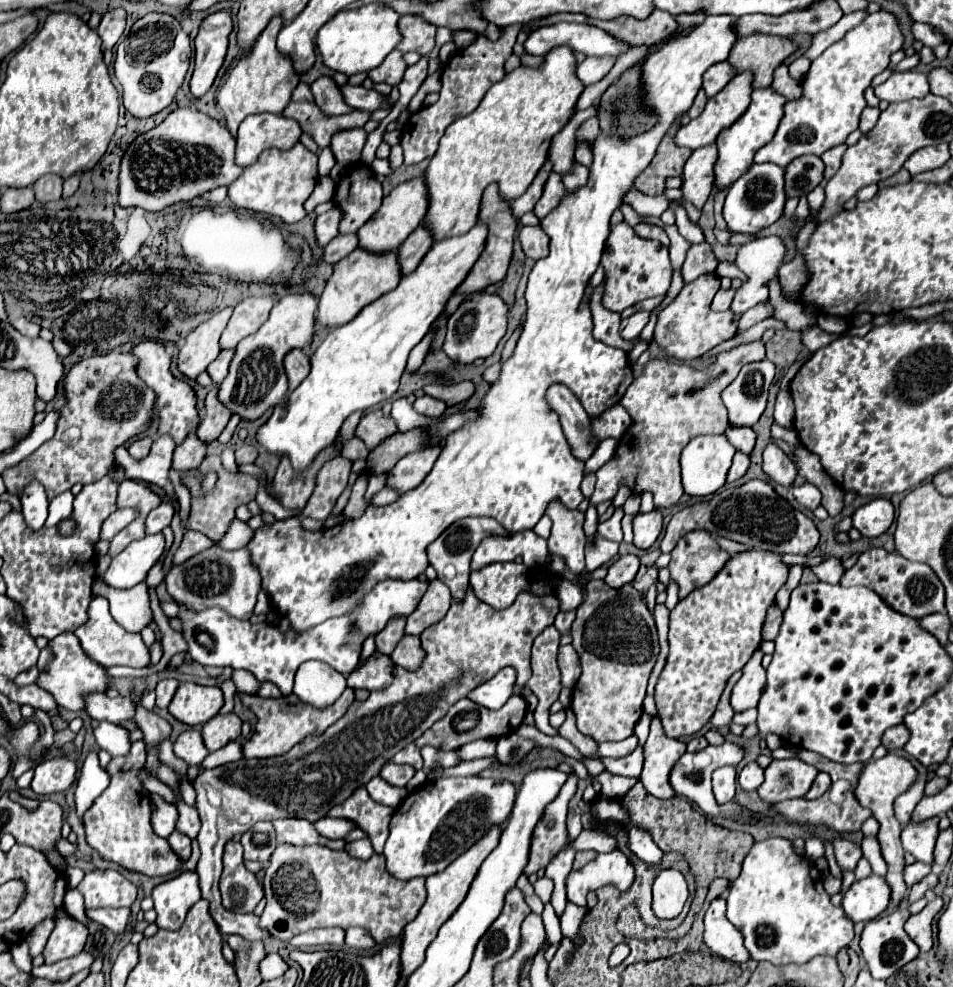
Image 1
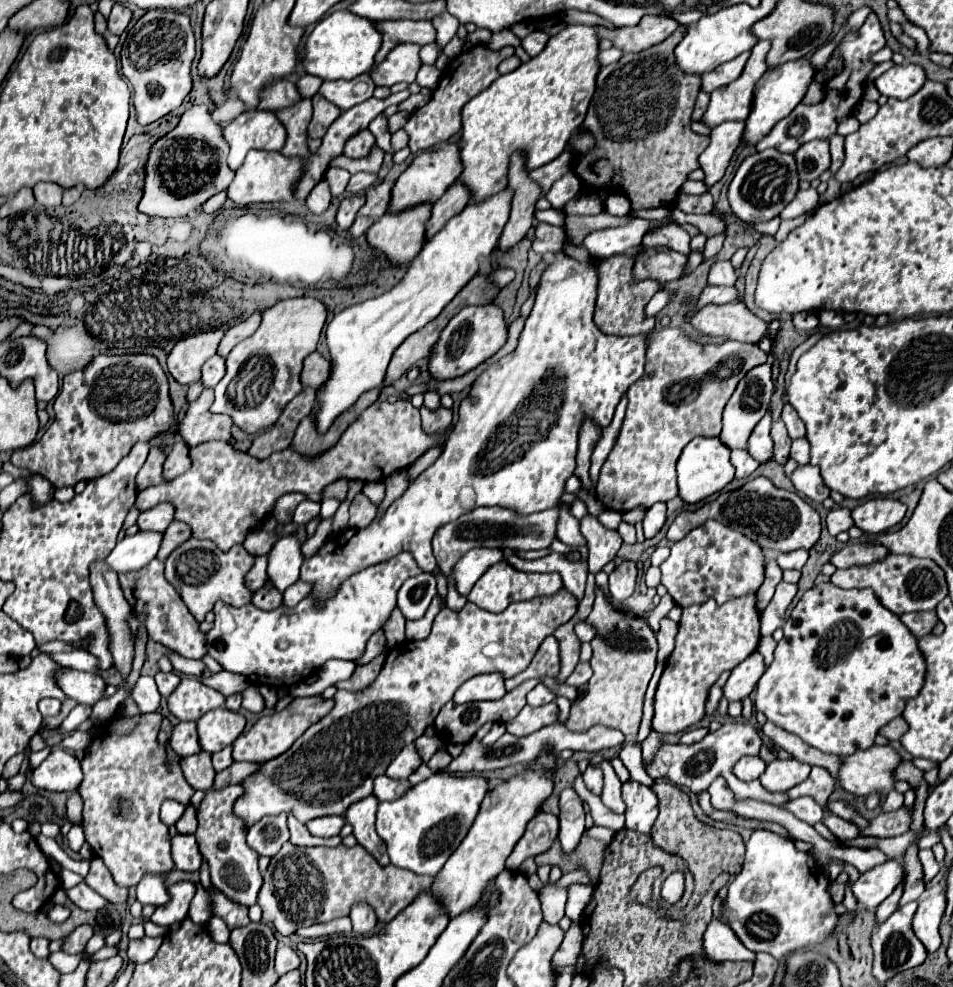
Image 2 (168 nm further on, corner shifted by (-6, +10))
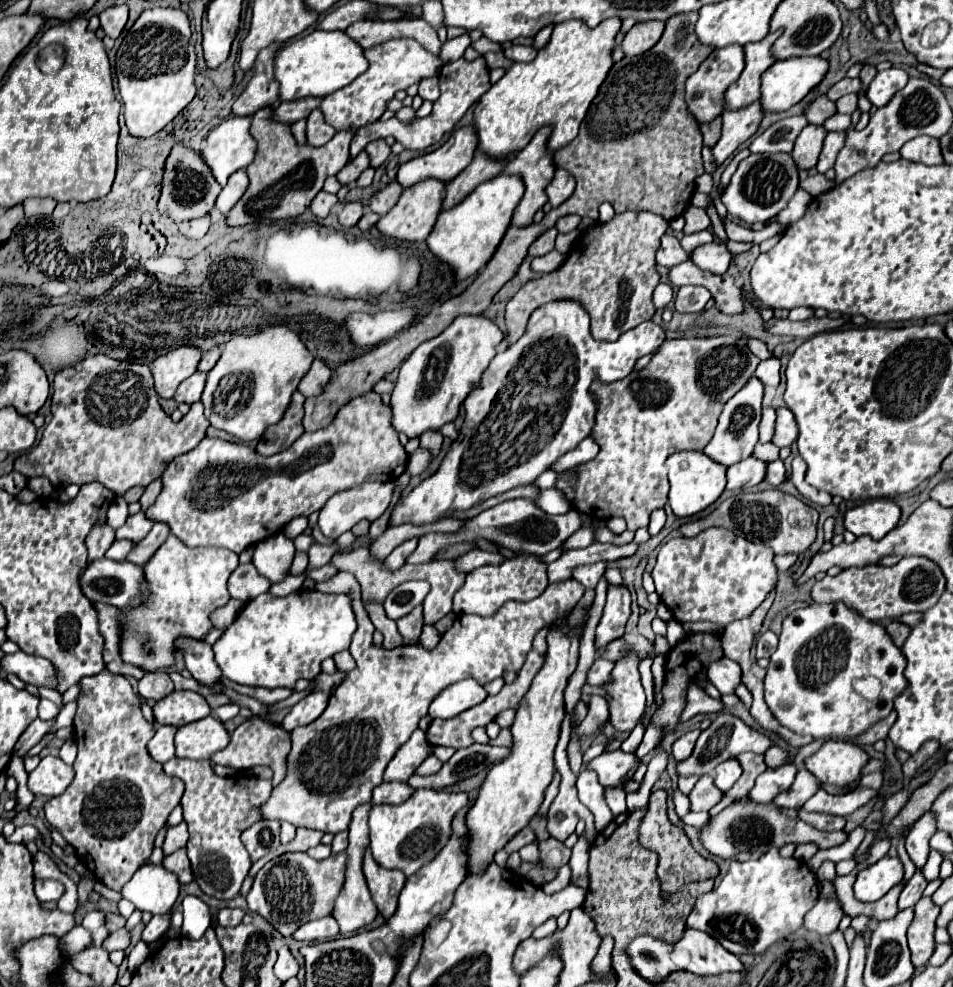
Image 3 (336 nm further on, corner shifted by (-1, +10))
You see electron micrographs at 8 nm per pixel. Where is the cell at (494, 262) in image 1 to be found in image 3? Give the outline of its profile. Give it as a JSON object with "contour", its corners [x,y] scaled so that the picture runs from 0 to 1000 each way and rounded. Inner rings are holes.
{"contour":[[[567,130],[556,142],[556,146],[550,152],[546,152],[539,158],[539,162],[535,162],[535,166],[531,166],[531,170],[527,172],[527,176],[548,178],[548,184],[552,188],[552,195],[544,211],[539,213],[539,223],[535,225],[535,229],[541,231],[556,229],[562,213],[567,213],[575,205],[571,190],[579,182],[583,172],[579,158],[575,158],[573,154],[575,138],[577,130]]]}

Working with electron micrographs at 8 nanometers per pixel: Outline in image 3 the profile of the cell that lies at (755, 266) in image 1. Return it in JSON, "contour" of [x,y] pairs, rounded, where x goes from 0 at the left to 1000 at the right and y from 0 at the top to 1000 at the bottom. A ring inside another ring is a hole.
{"contour":[[[716,290],[707,300],[707,310],[711,316],[735,316],[745,302],[745,294],[737,290]]]}

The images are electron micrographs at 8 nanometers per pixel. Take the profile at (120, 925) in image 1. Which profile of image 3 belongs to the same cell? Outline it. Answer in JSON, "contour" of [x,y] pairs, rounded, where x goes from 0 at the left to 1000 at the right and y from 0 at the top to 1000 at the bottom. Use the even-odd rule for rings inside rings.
{"contour":[[[38,892],[36,894],[36,904],[40,912],[61,912],[67,906],[67,896],[61,892]]]}

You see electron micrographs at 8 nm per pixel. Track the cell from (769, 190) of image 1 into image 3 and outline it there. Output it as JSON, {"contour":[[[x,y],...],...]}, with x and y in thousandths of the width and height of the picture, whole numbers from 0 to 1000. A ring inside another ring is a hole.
{"contour":[[[787,156],[774,166],[764,190],[758,197],[758,207],[764,217],[783,225],[806,225],[821,211],[825,211],[827,203],[837,190],[837,170],[833,168],[829,156]]]}

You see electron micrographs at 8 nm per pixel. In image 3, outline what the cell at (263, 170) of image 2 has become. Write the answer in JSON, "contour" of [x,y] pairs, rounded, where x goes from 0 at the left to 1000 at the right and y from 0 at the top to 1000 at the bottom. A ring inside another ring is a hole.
{"contour":[[[250,172],[246,174],[241,180],[239,180],[239,186],[233,190],[229,203],[227,203],[227,211],[233,215],[233,217],[239,217],[241,211],[246,211],[248,203],[252,203],[258,195],[258,190],[262,188],[260,184],[260,178],[258,178],[258,172]]]}

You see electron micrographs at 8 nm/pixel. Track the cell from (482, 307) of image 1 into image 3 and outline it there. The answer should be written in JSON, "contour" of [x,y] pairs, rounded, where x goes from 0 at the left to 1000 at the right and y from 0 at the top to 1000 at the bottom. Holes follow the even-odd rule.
{"contour":[[[478,320],[476,326],[458,342],[443,347],[420,371],[420,381],[411,397],[411,430],[416,438],[424,438],[428,444],[441,442],[449,434],[462,434],[481,421],[483,409],[489,405],[497,389],[502,389],[506,377],[520,361],[520,353],[527,347],[527,334],[510,320]]]}

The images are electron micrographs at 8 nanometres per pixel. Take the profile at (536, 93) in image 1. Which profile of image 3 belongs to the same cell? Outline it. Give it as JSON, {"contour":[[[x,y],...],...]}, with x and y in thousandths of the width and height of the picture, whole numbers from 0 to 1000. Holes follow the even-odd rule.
{"contour":[[[636,18],[625,28],[611,24],[611,20],[583,24],[577,43],[558,63],[537,65],[531,75],[499,103],[499,154],[516,158],[518,162],[531,162],[544,156],[569,128],[579,128],[579,140],[575,146],[579,156],[600,144],[607,138],[607,128],[613,122],[619,103],[644,65],[640,55],[651,22],[653,20],[648,18]]]}

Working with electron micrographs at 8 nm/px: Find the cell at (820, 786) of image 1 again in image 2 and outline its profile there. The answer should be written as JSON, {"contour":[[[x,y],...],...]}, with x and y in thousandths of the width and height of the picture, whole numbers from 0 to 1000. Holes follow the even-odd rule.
{"contour":[[[855,776],[855,778],[851,778],[849,788],[847,788],[845,792],[836,794],[834,798],[830,798],[830,800],[826,802],[826,806],[828,806],[830,811],[841,809],[841,806],[851,806],[855,813],[866,815],[866,813],[870,811],[870,806],[874,804],[874,800],[876,800],[876,790],[874,790],[874,786],[872,786],[866,778],[857,778],[857,776]]]}

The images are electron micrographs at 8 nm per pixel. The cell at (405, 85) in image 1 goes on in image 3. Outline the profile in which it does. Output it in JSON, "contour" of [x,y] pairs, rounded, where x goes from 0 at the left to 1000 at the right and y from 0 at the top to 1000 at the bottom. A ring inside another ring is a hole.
{"contour":[[[447,79],[439,85],[439,97],[443,97],[445,101],[451,101],[455,103],[460,97],[462,97],[462,91],[460,91],[460,79]]]}

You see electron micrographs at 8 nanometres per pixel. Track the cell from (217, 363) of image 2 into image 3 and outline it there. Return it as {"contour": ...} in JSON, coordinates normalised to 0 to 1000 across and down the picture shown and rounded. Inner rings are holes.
{"contour":[[[204,377],[199,383],[195,383],[185,399],[183,399],[183,405],[185,407],[195,407],[195,409],[201,409],[201,407],[208,407],[210,401],[212,401],[212,393],[216,389],[216,381],[218,377]]]}

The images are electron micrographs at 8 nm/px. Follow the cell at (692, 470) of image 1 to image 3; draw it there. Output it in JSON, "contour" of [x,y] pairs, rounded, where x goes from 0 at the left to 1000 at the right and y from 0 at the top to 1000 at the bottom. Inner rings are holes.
{"contour":[[[716,456],[709,458],[707,462],[701,462],[699,470],[701,470],[701,486],[703,486],[701,511],[711,525],[728,523],[735,517],[743,515],[758,501],[762,492],[762,472],[745,466],[739,458]]]}

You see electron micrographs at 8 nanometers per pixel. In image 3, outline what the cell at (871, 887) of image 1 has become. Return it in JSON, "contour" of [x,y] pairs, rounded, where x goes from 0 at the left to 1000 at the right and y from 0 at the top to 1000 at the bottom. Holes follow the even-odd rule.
{"contour":[[[925,869],[919,875],[900,883],[896,894],[896,906],[902,914],[919,914],[934,904],[938,896],[949,890],[944,869]]]}

